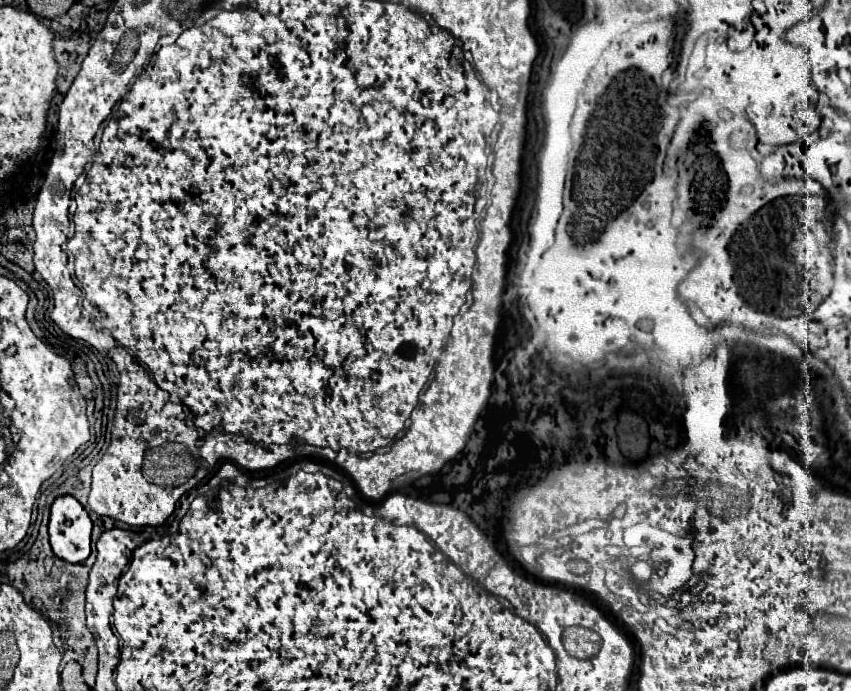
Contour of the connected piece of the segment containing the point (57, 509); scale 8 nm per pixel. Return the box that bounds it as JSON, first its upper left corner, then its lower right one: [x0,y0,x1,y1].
[49,495,91,563]

